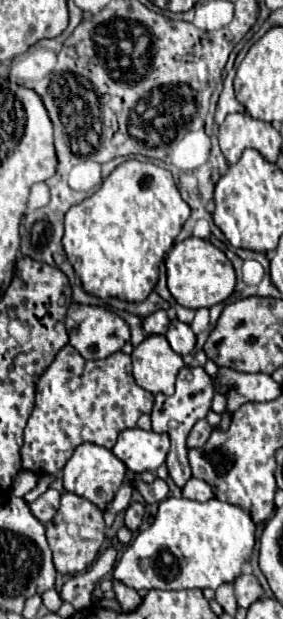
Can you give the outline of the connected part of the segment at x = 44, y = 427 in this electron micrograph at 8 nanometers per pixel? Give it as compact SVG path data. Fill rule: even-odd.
M67 344L37 382L35 408L21 448L23 468L33 474L55 474L83 442L111 450L125 428L137 428L139 416L153 410L153 402L155 396L135 384L129 354L119 350L103 360L85 360Z

